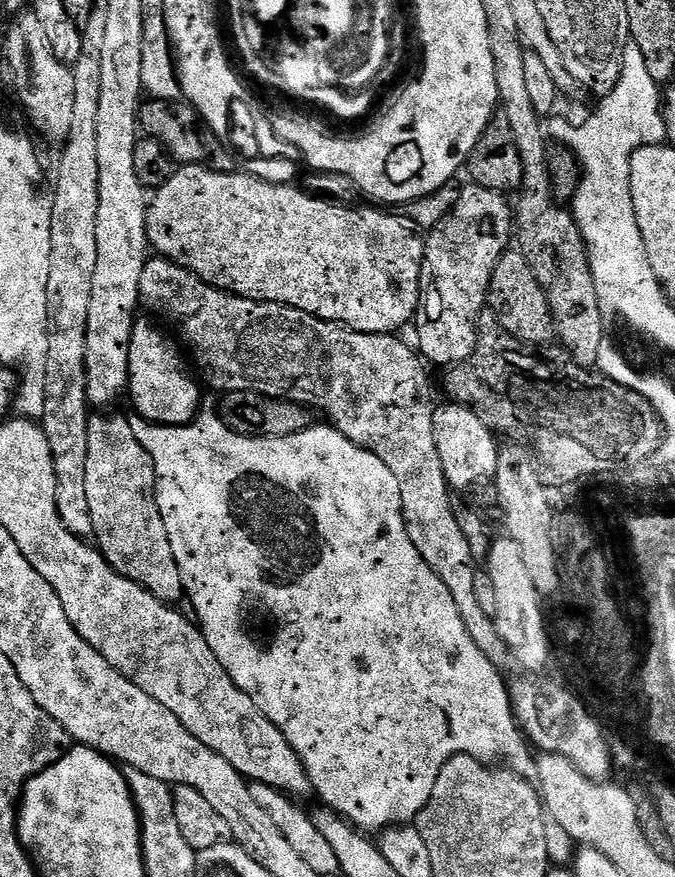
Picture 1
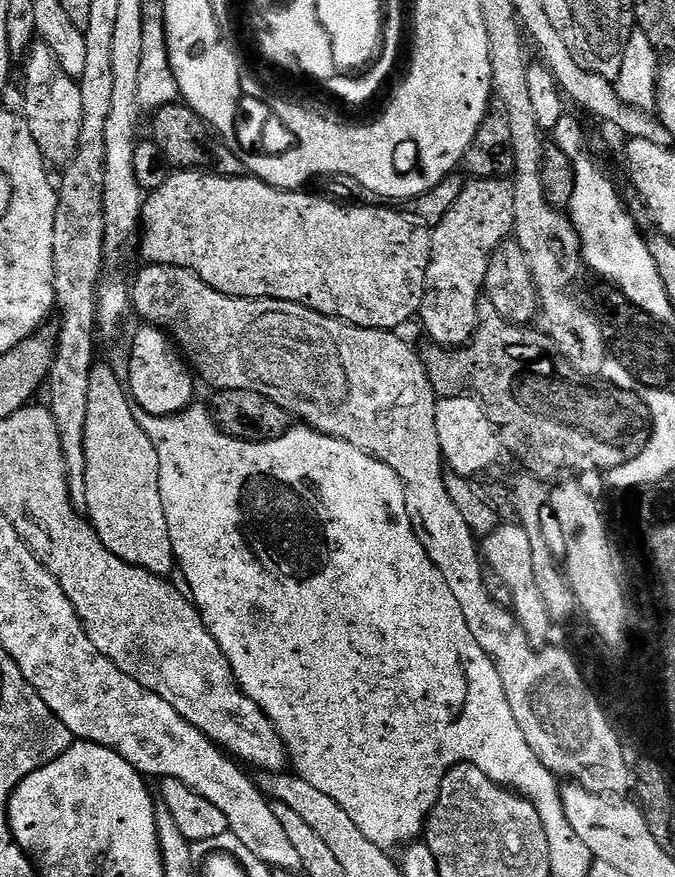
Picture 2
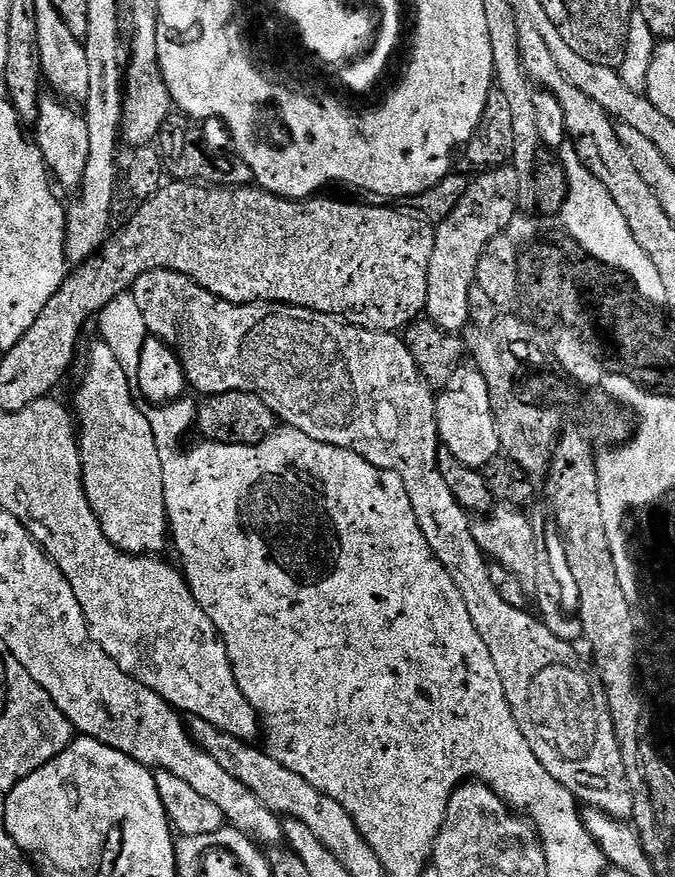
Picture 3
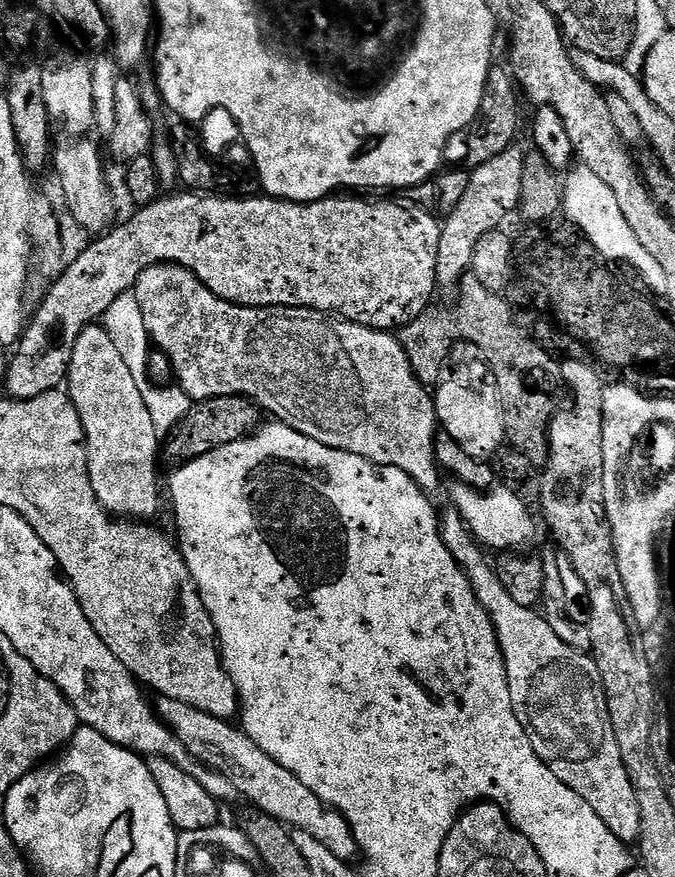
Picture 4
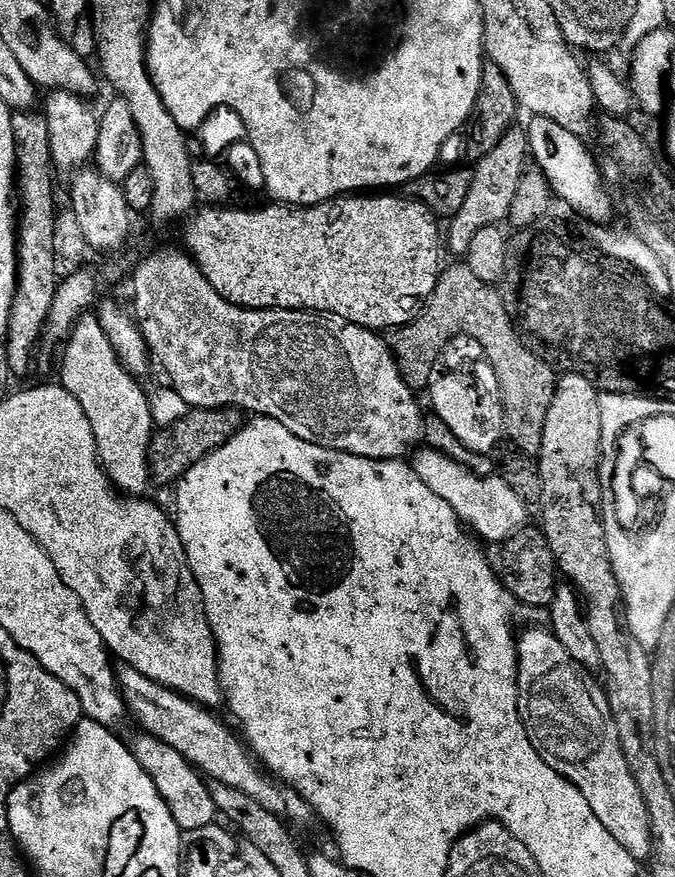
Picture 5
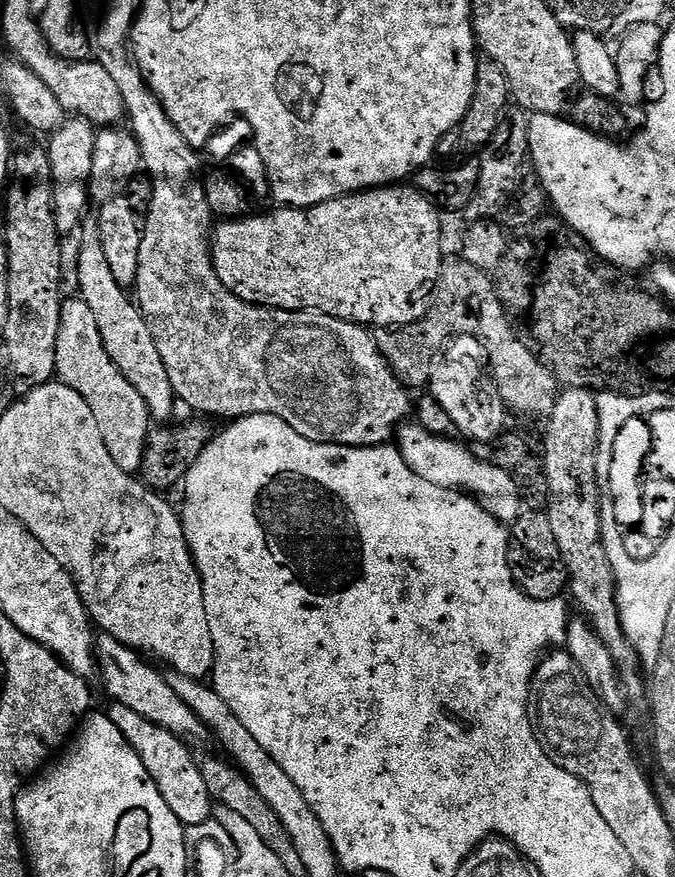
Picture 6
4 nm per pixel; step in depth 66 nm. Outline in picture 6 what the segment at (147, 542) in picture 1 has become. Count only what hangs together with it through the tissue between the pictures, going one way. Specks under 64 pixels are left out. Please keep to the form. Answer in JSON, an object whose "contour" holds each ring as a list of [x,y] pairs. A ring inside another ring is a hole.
{"contour":[[[79,298],[65,299],[60,305],[56,376],[68,382],[74,381],[78,394],[86,398],[86,406],[90,406],[98,422],[98,430],[102,430],[110,458],[114,458],[122,470],[139,473],[150,431],[148,407],[146,402],[142,402],[142,394],[138,394],[138,390],[126,382],[123,374],[112,367],[110,354],[106,354],[106,346],[102,346],[102,334],[98,334],[98,322],[94,322],[94,310],[90,310],[90,306],[86,306],[86,302]],[[68,352],[80,359],[76,365],[68,364]]]}

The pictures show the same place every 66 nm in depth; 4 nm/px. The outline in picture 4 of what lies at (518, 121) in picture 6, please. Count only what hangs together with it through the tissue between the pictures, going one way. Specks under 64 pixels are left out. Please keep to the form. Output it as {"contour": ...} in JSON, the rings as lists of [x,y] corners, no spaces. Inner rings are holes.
{"contour":[[[520,146],[508,148],[498,158],[490,158],[490,162],[482,162],[482,166],[472,168],[470,186],[466,186],[466,194],[454,206],[449,216],[443,217],[440,237],[438,238],[438,266],[436,282],[441,289],[455,289],[460,279],[470,272],[474,250],[482,234],[490,234],[501,227],[500,224],[511,212],[520,207],[522,194],[522,166],[525,149]]]}

